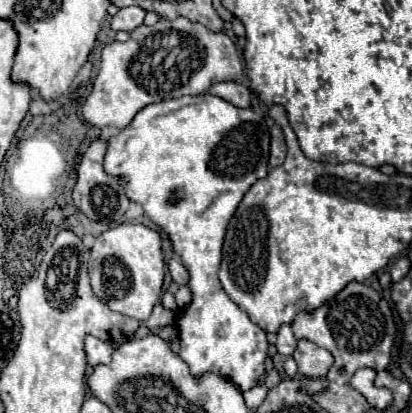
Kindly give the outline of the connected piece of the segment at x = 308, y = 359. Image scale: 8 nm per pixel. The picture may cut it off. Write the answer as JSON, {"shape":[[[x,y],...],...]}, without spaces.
{"shape":[[[301,339],[297,343],[293,357],[299,365],[299,373],[305,377],[325,377],[333,365],[333,355],[307,339]]]}

